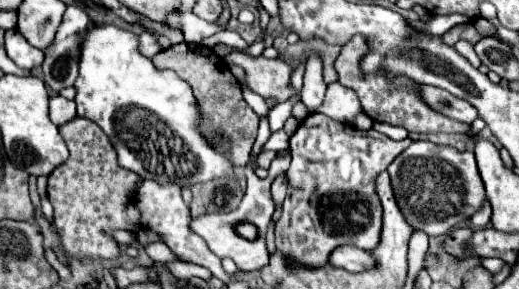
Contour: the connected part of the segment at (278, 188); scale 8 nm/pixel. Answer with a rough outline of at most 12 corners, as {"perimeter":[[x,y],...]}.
{"perimeter":[[277,176],[271,185],[275,206],[281,206],[286,197],[288,177]]}

